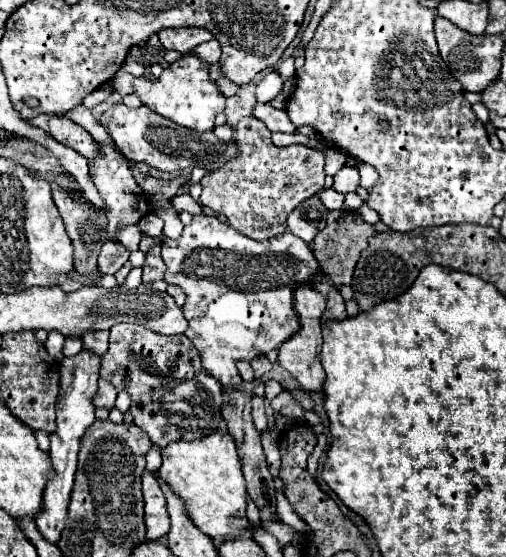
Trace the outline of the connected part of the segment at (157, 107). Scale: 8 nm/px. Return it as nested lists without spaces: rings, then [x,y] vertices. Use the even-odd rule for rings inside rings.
[[[186,53],[178,61],[174,61],[168,69],[162,71],[160,79],[144,79],[144,77],[134,77],[120,69],[116,77],[112,79],[112,87],[124,97],[128,93],[140,95],[146,107],[156,111],[158,115],[194,129],[194,131],[208,131],[214,129],[214,119],[218,113],[226,109],[226,95],[218,89],[216,81],[210,79],[210,63],[202,61],[196,53]]]

